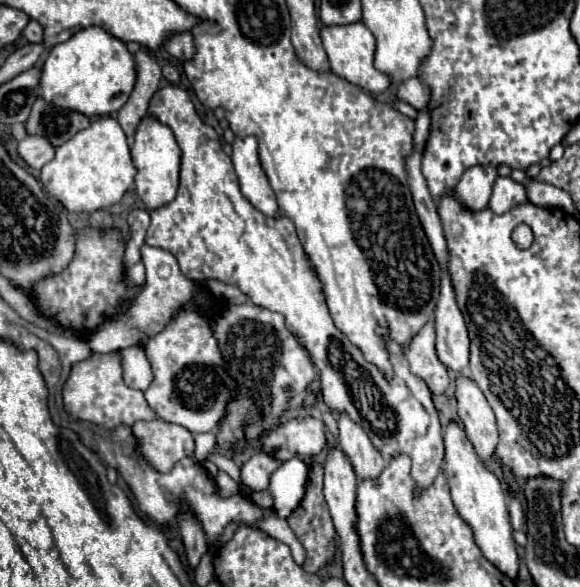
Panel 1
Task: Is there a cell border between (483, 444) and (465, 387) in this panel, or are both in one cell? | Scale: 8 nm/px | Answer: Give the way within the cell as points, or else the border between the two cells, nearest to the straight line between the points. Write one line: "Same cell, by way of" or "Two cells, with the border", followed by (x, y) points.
Same cell, by way of (477, 430)

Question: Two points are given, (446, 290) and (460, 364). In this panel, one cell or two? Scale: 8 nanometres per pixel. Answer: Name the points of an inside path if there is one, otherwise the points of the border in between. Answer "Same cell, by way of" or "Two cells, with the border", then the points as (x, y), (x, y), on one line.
Same cell, by way of (454, 325)

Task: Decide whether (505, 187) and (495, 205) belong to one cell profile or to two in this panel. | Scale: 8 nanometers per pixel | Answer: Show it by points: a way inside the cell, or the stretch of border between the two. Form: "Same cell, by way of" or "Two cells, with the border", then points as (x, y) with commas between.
Same cell, by way of (498, 192)

